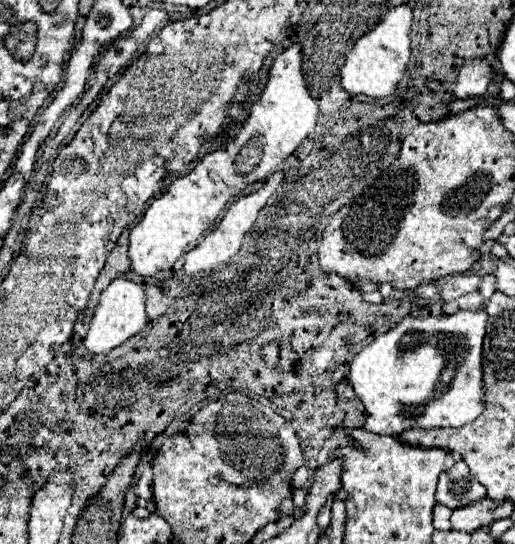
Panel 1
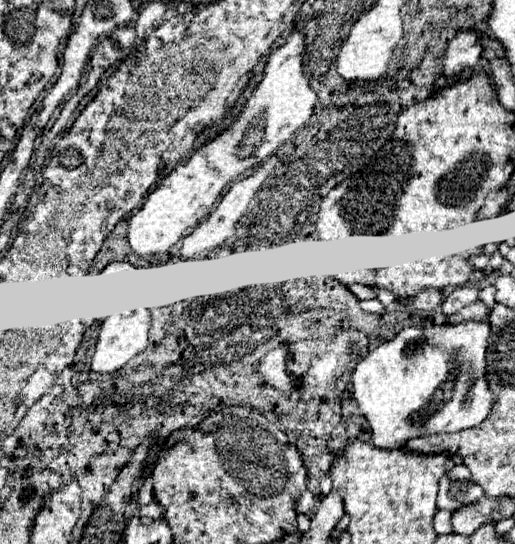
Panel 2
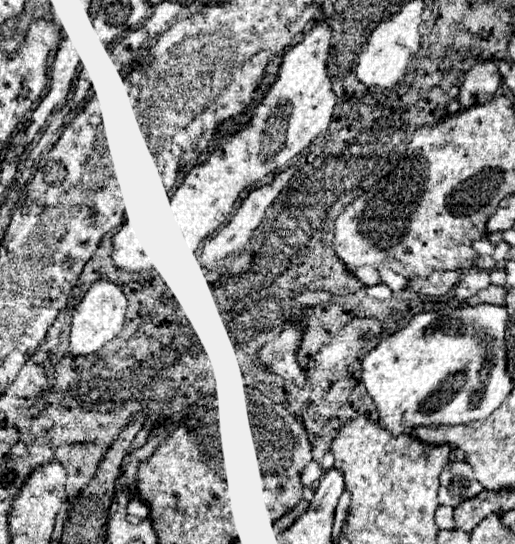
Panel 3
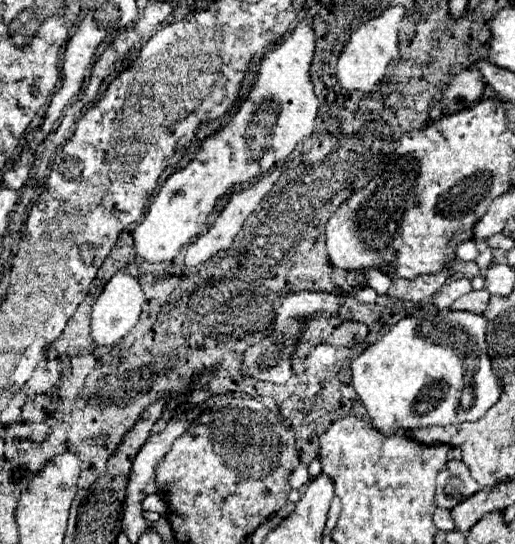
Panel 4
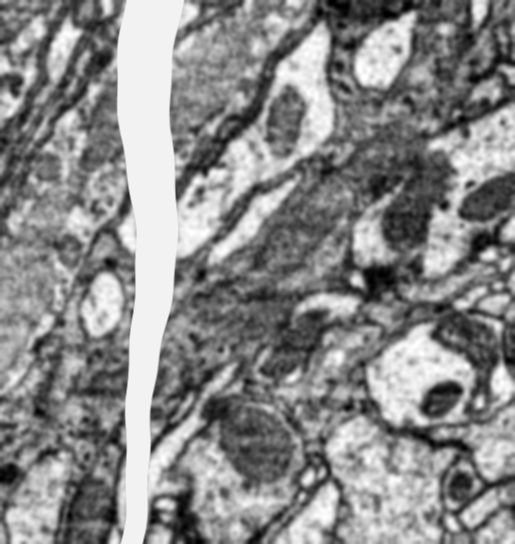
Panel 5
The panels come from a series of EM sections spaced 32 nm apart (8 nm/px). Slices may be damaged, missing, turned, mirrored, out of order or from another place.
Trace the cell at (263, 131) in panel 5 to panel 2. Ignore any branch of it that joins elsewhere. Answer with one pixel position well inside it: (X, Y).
(281, 106)

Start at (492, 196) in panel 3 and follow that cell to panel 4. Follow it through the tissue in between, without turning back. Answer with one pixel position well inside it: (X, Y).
(407, 221)

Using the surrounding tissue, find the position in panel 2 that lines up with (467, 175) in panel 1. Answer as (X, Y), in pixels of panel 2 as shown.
(463, 157)

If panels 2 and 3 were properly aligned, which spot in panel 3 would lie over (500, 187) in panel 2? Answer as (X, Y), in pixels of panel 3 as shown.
(512, 198)

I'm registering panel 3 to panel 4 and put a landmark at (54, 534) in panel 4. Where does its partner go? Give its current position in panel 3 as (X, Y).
(42, 538)

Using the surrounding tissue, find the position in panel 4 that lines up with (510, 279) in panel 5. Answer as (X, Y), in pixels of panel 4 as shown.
(487, 277)

